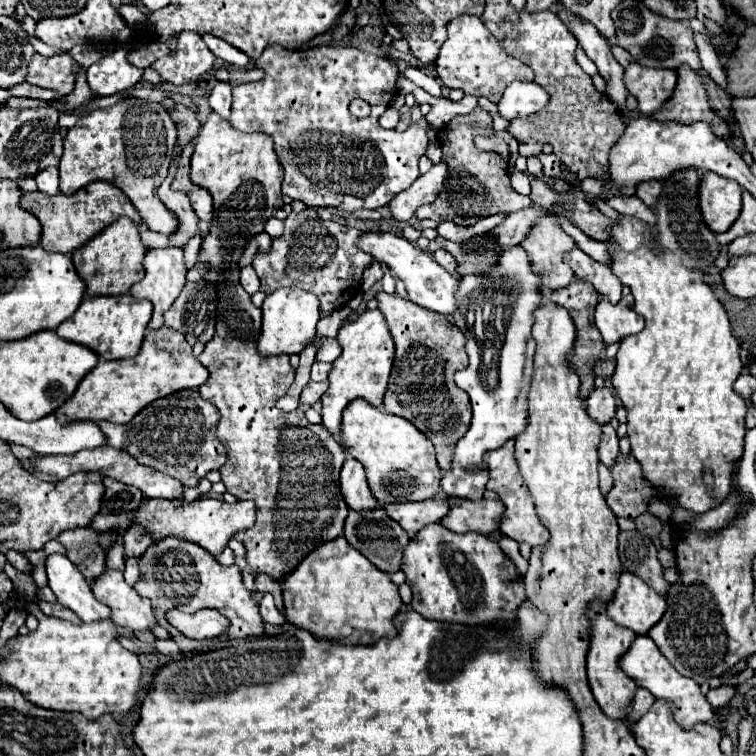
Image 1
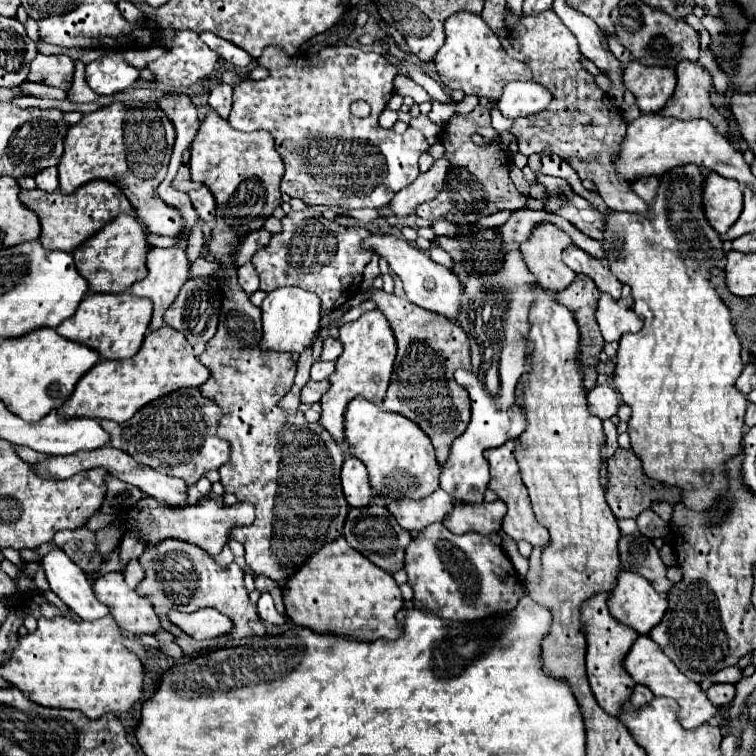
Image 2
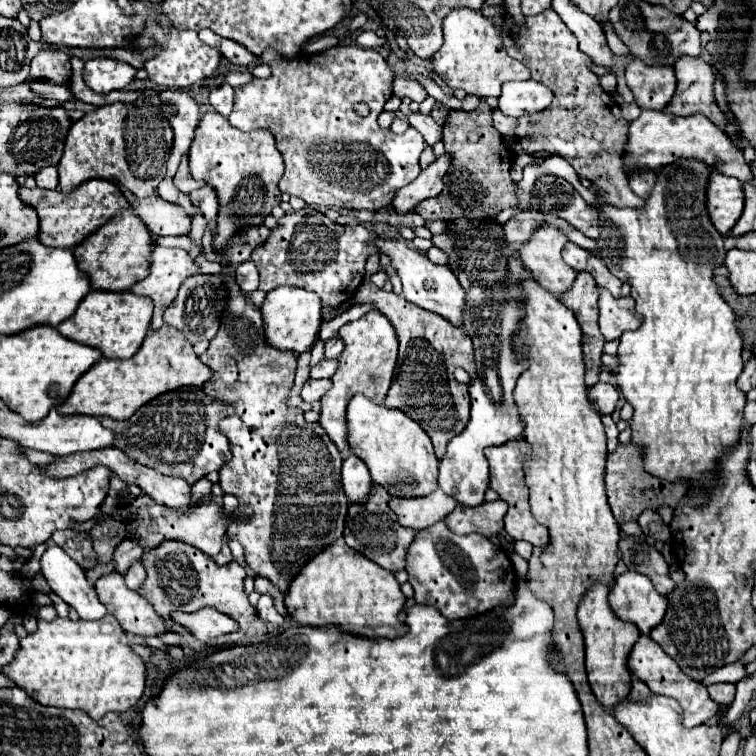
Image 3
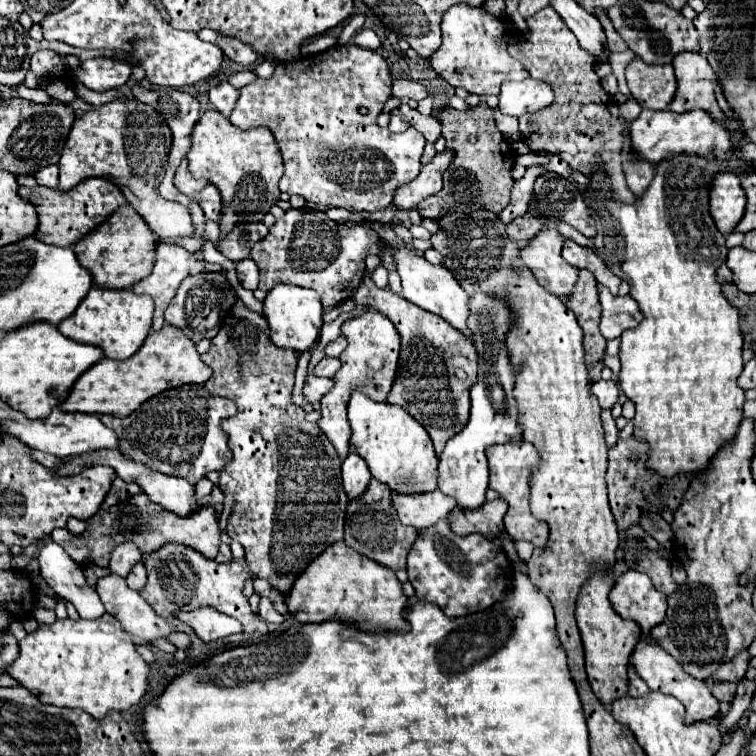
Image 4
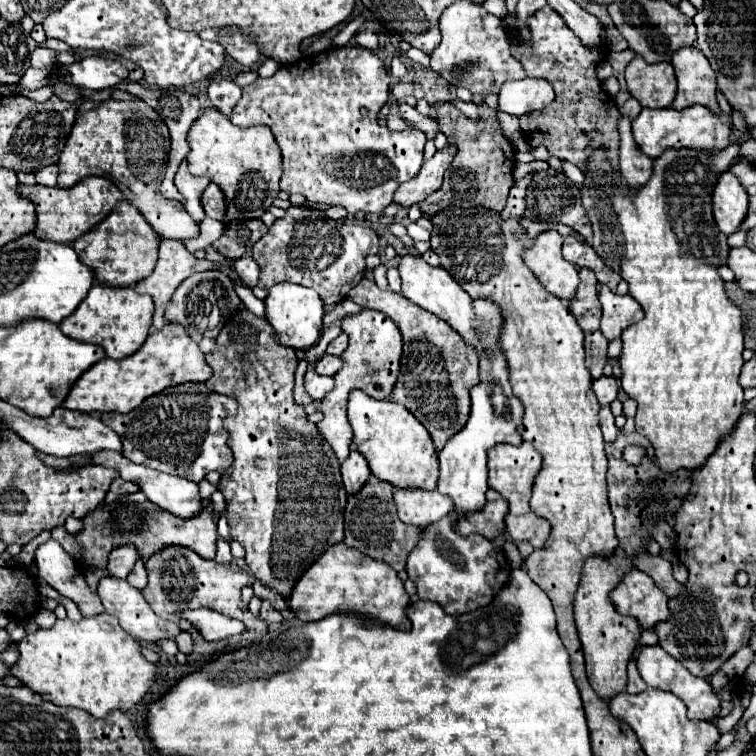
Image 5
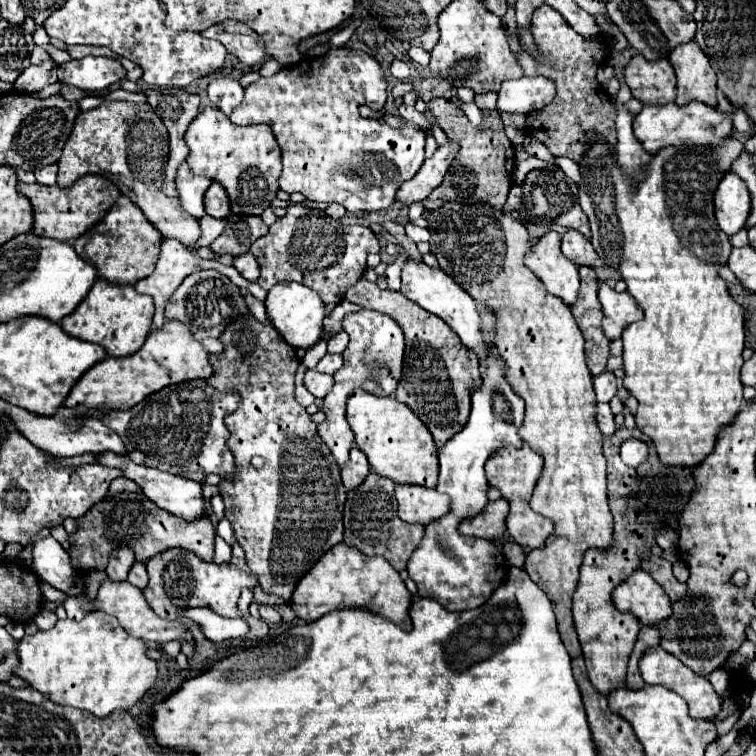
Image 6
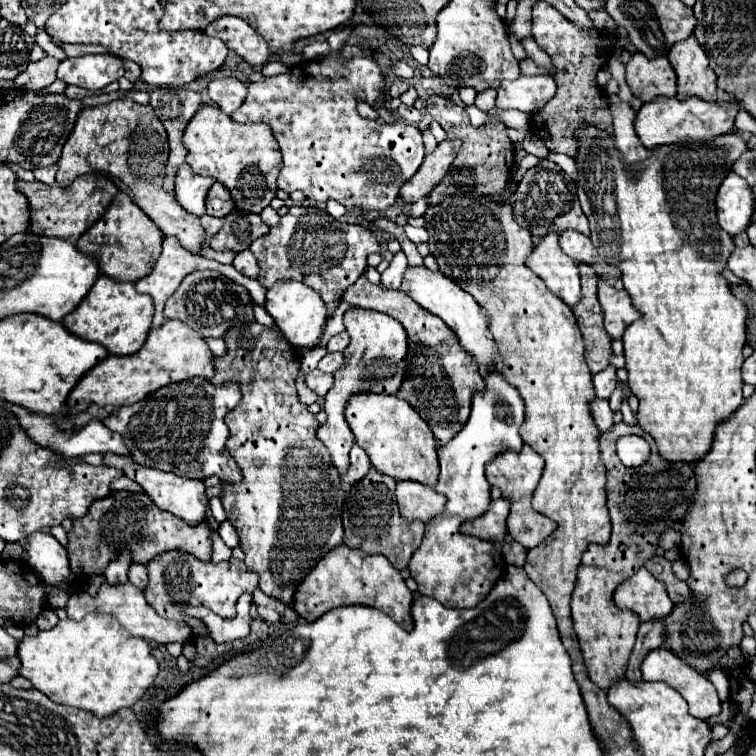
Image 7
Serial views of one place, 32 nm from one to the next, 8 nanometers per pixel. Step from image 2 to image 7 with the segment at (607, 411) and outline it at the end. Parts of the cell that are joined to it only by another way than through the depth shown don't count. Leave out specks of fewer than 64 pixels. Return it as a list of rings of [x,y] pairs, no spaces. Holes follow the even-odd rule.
[[[608,366],[606,370],[602,370],[602,372],[594,374],[594,388],[596,388],[596,396],[598,396],[598,398],[608,400],[608,398],[612,396],[614,388],[616,388],[616,382],[618,382],[618,378],[616,378],[616,370],[614,370],[612,366]]]

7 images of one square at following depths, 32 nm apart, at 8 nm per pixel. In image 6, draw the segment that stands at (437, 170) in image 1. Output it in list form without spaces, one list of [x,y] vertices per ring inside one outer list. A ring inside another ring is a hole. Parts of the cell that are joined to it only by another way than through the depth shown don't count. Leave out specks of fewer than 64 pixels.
[[[446,142],[444,146],[440,146],[432,158],[424,160],[420,172],[412,180],[408,180],[408,184],[400,186],[400,192],[396,192],[396,200],[410,206],[414,202],[428,198],[428,194],[442,184],[442,178],[450,168],[456,152],[458,152],[456,142]]]

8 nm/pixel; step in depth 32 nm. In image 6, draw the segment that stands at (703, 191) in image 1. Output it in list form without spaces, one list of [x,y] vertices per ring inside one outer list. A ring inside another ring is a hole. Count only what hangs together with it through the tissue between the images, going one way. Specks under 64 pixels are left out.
[[[728,172],[720,180],[714,196],[714,212],[720,230],[728,236],[744,228],[750,214],[750,192],[734,172]]]

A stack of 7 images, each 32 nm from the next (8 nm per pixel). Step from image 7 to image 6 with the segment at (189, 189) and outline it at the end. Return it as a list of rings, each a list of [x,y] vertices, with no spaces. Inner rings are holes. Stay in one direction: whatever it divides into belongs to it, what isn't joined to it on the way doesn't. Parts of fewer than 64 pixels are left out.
[[[186,162],[180,164],[178,174],[176,174],[176,188],[178,188],[184,210],[190,216],[194,216],[196,220],[200,220],[206,214],[202,200],[204,200],[204,192],[208,190],[210,184],[212,184],[212,180],[208,180],[204,176],[194,176]]]

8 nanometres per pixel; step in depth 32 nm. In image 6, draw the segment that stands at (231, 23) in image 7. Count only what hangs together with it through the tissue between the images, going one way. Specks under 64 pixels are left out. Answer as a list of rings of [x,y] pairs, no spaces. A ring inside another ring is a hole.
[[[228,20],[224,24],[210,26],[208,30],[200,32],[200,34],[204,38],[220,40],[228,48],[228,52],[232,56],[236,56],[246,66],[260,66],[266,58],[264,44],[262,44],[260,36],[256,36],[256,32],[252,32],[250,28],[246,28],[240,22]]]

